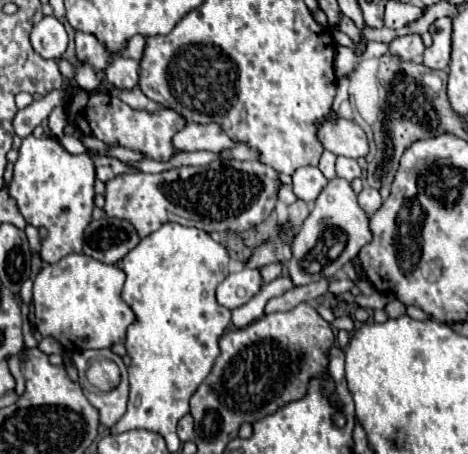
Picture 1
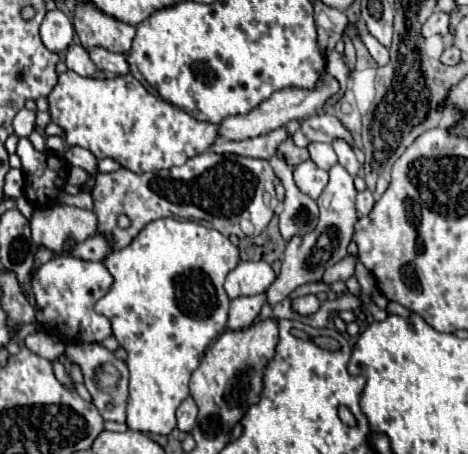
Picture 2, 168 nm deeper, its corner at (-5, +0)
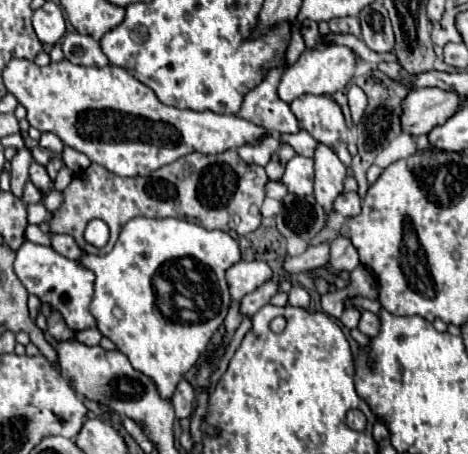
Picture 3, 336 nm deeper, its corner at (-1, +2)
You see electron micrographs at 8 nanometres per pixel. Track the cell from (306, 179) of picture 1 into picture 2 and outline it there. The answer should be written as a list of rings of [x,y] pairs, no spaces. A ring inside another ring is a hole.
[[[305,160],[305,162],[301,162],[301,164],[295,166],[293,178],[295,178],[297,188],[299,188],[303,194],[307,194],[307,196],[311,196],[311,198],[317,198],[317,196],[323,192],[323,188],[327,186],[329,174],[327,174],[325,170],[321,170],[315,162]]]

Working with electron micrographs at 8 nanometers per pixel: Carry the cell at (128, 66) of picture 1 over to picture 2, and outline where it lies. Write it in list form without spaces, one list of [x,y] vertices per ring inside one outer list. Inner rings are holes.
[[[93,46],[93,48],[87,48],[93,64],[97,66],[97,70],[113,76],[113,74],[127,74],[129,72],[129,64],[125,60],[123,54],[117,54],[117,52],[109,52],[101,46]]]

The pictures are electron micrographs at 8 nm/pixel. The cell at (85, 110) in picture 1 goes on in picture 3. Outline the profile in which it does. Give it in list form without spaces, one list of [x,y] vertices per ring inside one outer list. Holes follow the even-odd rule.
[[[11,60],[3,70],[5,88],[27,108],[27,120],[33,128],[41,132],[57,134],[65,146],[75,148],[85,154],[91,162],[105,166],[117,176],[149,176],[153,170],[171,164],[173,160],[187,156],[189,152],[217,154],[225,150],[235,150],[243,144],[257,142],[267,134],[265,128],[249,124],[239,116],[221,116],[215,112],[195,112],[165,106],[157,100],[155,92],[133,78],[125,68],[105,66],[87,68],[79,64],[69,64],[69,60],[51,62],[49,66],[37,66],[31,60]]]

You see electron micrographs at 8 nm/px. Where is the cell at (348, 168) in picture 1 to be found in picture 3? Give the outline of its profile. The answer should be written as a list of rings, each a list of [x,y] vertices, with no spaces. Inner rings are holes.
[[[305,94],[291,102],[291,110],[315,140],[329,146],[339,160],[349,166],[351,154],[347,150],[347,126],[341,108],[327,96]]]

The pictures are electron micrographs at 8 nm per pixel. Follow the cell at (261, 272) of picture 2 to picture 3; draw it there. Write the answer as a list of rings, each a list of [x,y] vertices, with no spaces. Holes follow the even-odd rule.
[[[239,260],[227,270],[227,284],[229,284],[231,298],[241,300],[245,294],[253,292],[257,286],[261,286],[269,278],[271,278],[271,268],[265,262]]]

